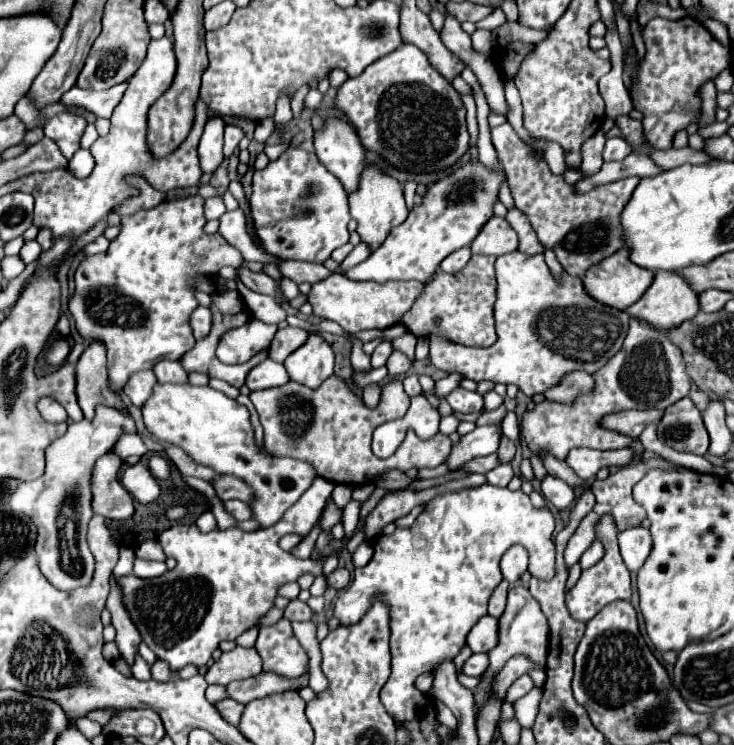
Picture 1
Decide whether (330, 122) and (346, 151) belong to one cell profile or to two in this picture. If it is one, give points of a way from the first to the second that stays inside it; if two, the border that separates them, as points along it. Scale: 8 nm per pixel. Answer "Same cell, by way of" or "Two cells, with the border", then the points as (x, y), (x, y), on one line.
Same cell, by way of (338, 148)

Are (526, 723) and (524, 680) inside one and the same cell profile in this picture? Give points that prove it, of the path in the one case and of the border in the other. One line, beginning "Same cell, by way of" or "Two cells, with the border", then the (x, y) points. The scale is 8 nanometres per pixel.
Two cells, with the border (514, 704), (515, 701), (527, 695), (534, 686)

